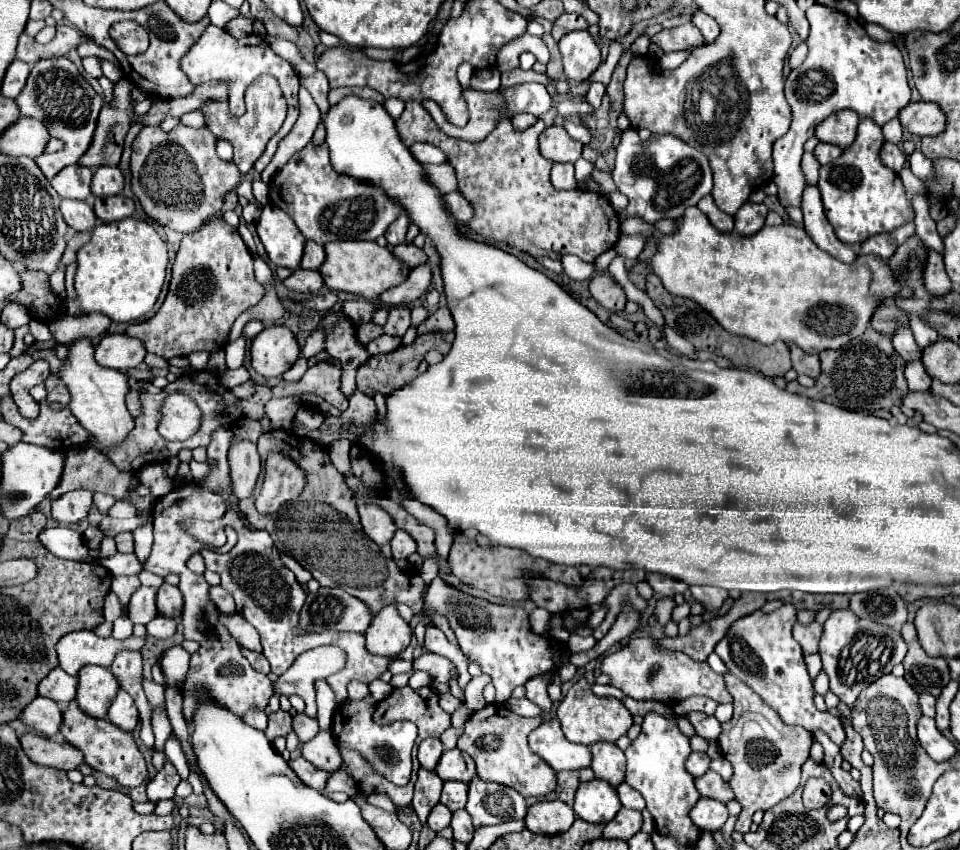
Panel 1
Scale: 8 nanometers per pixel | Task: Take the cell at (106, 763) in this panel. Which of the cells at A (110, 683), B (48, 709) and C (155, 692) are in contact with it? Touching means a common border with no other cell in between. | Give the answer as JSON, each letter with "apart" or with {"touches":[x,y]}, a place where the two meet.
{"A":{"touches":[86,712]},"B":{"touches":[60,724]},"C":"apart"}

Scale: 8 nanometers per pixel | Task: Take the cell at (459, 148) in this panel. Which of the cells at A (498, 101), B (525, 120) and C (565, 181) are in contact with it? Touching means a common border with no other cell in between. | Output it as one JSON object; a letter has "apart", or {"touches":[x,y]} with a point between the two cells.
{"A":{"touches":[457,137]},"B":{"touches":[521,129]},"C":{"touches":[555,187]}}

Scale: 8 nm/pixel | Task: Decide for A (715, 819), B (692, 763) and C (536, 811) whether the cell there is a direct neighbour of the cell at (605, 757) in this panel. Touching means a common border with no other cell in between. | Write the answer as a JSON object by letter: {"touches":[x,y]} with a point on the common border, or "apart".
{"A":"apart","B":"apart","C":"apart"}

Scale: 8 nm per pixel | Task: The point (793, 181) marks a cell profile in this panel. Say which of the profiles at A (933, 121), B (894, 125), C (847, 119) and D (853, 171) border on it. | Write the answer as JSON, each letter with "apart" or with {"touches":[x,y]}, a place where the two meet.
{"A":{"touches":[902,108]},"B":{"touches":[889,120]},"C":{"touches":[835,113]},"D":{"touches":[872,119]}}

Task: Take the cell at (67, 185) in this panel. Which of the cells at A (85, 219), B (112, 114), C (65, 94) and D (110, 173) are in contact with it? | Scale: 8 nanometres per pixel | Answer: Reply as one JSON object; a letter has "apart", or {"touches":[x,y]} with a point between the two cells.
{"A":{"touches":[77,199]},"B":{"touches":[85,166]},"C":{"touches":[62,168]},"D":{"touches":[90,184]}}

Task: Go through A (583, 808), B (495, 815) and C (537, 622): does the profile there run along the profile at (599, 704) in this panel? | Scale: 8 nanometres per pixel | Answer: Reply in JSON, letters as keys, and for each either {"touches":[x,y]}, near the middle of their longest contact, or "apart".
{"A":"apart","B":"apart","C":"apart"}

